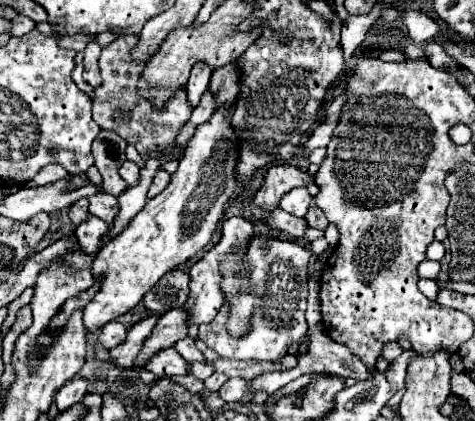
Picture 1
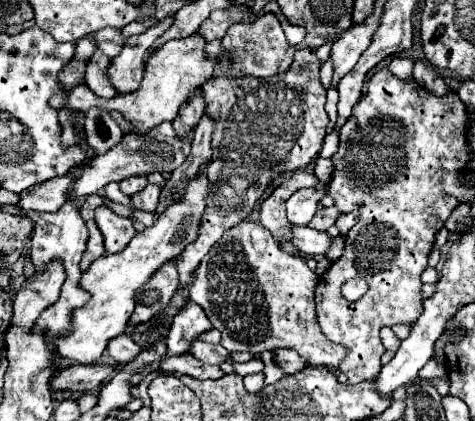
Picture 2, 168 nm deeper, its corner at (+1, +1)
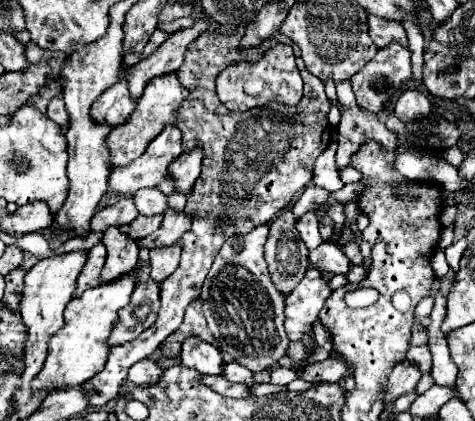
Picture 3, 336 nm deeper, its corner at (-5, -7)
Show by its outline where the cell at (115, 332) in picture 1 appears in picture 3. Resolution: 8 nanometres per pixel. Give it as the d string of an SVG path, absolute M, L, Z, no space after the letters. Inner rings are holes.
M141 360L137 362L135 366L131 366L129 370L129 380L137 386L143 386L143 384L157 384L159 376L163 376L163 368L153 362L153 360Z

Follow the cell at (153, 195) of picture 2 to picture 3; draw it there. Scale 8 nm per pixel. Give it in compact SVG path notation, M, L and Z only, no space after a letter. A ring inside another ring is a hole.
M137 216L137 218L131 222L127 236L133 238L133 240L135 240L135 236L149 236L151 232L155 232L155 230L159 228L159 224L161 224L161 216L153 216L153 218L151 218L151 216L149 216L149 218Z

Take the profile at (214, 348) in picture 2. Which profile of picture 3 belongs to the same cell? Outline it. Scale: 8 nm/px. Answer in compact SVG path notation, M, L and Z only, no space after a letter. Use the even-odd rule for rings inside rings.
M229 362L225 368L227 368L227 370L225 370L227 380L231 380L231 382L243 382L243 384L249 386L249 388L257 384L257 382L253 380L253 372L251 372L251 370L245 370L239 362Z

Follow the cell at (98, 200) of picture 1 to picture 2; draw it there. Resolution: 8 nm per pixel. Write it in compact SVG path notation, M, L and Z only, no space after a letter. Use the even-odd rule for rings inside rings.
M101 206L95 210L95 222L103 232L107 254L121 252L129 244L131 236L135 234L133 222L125 216L115 214L109 206Z

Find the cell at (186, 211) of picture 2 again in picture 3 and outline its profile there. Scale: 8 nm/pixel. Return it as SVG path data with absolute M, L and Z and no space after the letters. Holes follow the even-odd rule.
M127 274L115 282L101 284L93 290L85 290L81 298L75 298L67 304L65 328L61 328L49 340L49 354L43 372L35 376L35 388L47 388L47 392L59 388L75 388L93 378L97 372L101 372L109 356L107 338L111 334L113 322L119 318L117 312L129 304L133 288L135 288L135 274Z

